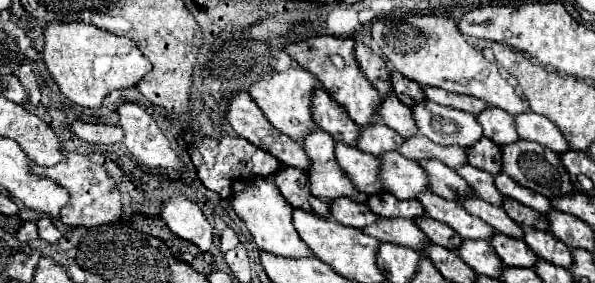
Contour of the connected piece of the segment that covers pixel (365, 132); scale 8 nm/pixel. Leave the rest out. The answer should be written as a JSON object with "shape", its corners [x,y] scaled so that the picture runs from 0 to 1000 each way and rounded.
{"shape":[[[625,435],[615,449],[605,449],[605,477],[602,477],[602,505],[598,519],[612,541],[625,541],[632,555],[639,555],[645,534],[666,534],[676,512],[676,484],[659,463],[655,449],[649,449],[645,435]]]}

